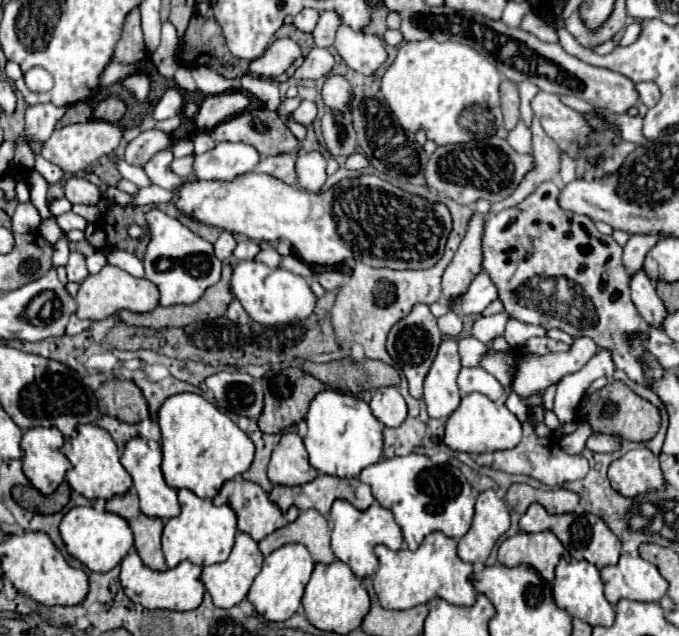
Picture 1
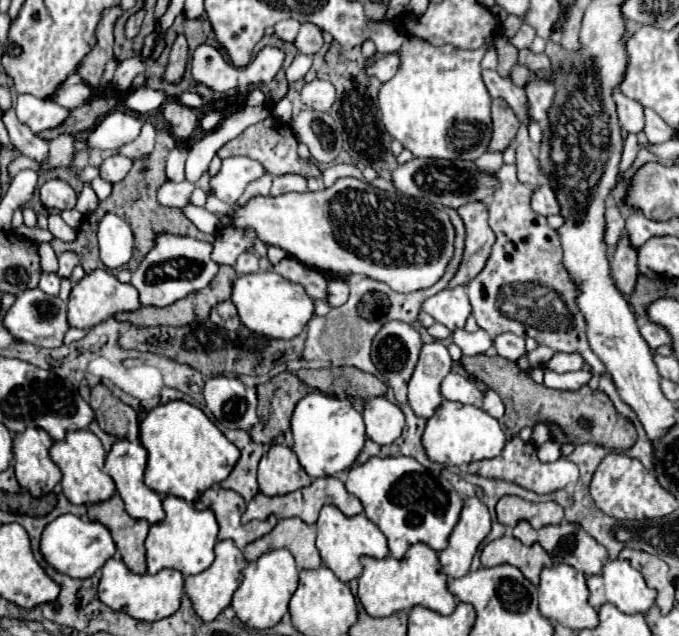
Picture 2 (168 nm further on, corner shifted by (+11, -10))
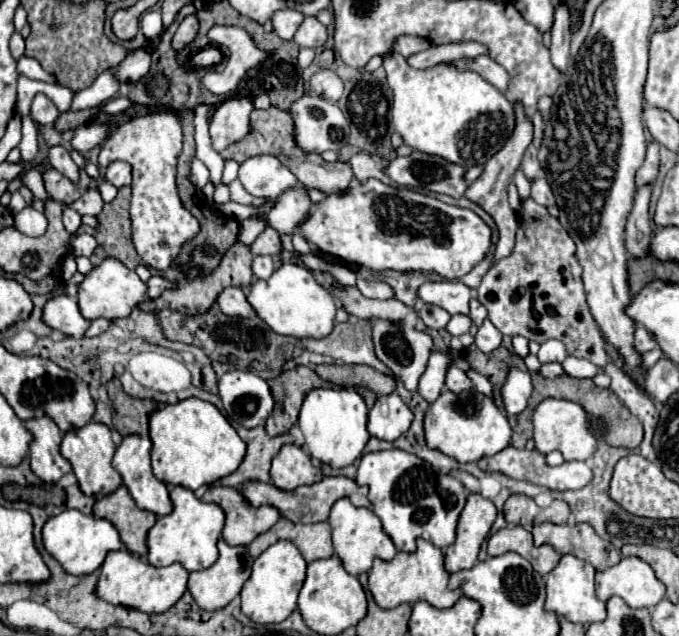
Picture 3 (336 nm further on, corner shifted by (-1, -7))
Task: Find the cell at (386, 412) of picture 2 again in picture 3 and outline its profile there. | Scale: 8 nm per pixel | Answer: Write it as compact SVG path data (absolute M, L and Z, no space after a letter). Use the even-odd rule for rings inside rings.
M390 393L376 399L376 405L368 413L368 431L372 437L384 441L396 441L412 425L412 411L404 405L398 393Z

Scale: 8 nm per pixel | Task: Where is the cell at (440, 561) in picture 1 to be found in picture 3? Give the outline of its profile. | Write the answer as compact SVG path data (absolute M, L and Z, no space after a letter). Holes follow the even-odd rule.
M418 539L418 549L414 553L396 553L392 561L376 559L374 567L368 573L368 589L374 597L374 601L382 609L392 609L402 603L414 605L418 601L426 601L434 607L446 609L446 607L456 605L456 601L462 597L460 589L456 589L456 591L448 589L448 579L450 579L450 575L444 569L442 549L438 549L430 541Z

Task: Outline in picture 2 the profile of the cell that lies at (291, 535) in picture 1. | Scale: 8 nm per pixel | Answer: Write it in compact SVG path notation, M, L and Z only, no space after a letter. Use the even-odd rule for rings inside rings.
M286 518L286 520L278 520L272 532L248 544L244 548L244 558L252 562L270 550L286 548L294 554L298 570L320 568L322 558L314 542L316 542L316 526L304 524L300 518Z

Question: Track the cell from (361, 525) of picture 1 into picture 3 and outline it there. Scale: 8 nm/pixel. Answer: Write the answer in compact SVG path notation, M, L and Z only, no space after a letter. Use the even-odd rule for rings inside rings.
M338 499L330 511L328 523L332 527L332 543L336 555L342 559L344 569L352 575L360 575L370 571L374 557L380 557L384 561L390 561L396 555L396 547L388 533L382 529L380 519L370 511L362 507L354 507L348 499Z

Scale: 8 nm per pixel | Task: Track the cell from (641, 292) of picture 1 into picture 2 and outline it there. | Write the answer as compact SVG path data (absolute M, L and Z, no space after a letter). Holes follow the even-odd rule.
M622 232L616 250L610 258L610 272L612 278L616 280L616 286L622 294L628 296L628 292L632 292L632 284L636 284L636 276L638 276L638 264L636 264L638 252L636 248L630 244L628 234Z

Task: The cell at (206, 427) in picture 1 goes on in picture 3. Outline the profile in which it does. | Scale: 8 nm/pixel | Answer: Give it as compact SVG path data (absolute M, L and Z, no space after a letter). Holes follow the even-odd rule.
M196 397L154 411L150 415L150 439L154 475L166 485L180 485L192 491L234 473L244 459L244 441L240 441L236 429L216 405Z

